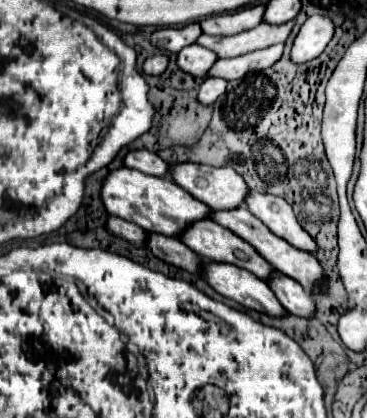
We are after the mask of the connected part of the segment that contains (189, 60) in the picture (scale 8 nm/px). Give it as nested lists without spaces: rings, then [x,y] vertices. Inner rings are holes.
[[[197,44],[185,46],[177,54],[177,66],[183,72],[189,72],[189,74],[199,76],[199,78],[205,76],[205,72],[209,70],[209,66],[213,66],[215,60],[217,60],[217,56],[211,50],[205,50],[203,46],[197,46]]]

